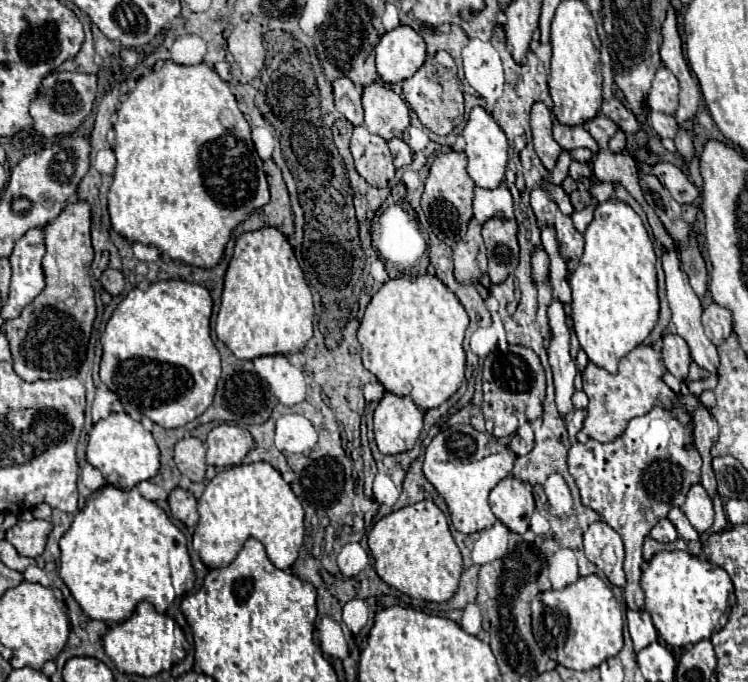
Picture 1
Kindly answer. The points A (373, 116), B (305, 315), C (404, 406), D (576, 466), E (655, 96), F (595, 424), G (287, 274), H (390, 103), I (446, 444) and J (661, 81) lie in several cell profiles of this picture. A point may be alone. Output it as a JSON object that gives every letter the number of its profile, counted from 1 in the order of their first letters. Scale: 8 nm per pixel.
{"A":1,"B":2,"C":3,"D":4,"E":5,"F":6,"G":2,"H":1,"I":7,"J":5}

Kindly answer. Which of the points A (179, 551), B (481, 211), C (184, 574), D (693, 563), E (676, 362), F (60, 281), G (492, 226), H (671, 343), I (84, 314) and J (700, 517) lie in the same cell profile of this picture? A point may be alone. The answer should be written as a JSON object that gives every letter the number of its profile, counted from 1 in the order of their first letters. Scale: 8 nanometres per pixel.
{"A":1,"B":2,"C":1,"D":3,"E":4,"F":5,"G":6,"H":4,"I":5,"J":7}

